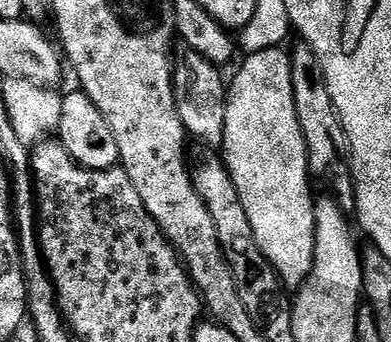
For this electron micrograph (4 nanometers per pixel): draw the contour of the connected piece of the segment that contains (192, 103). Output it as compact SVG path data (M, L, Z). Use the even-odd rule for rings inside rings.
M181 44L172 51L173 61L173 91L175 92L175 104L179 112L179 120L185 125L186 131L205 148L221 148L225 145L225 125L227 124L227 82L221 79L222 71L208 62L203 56L199 56L191 47Z

